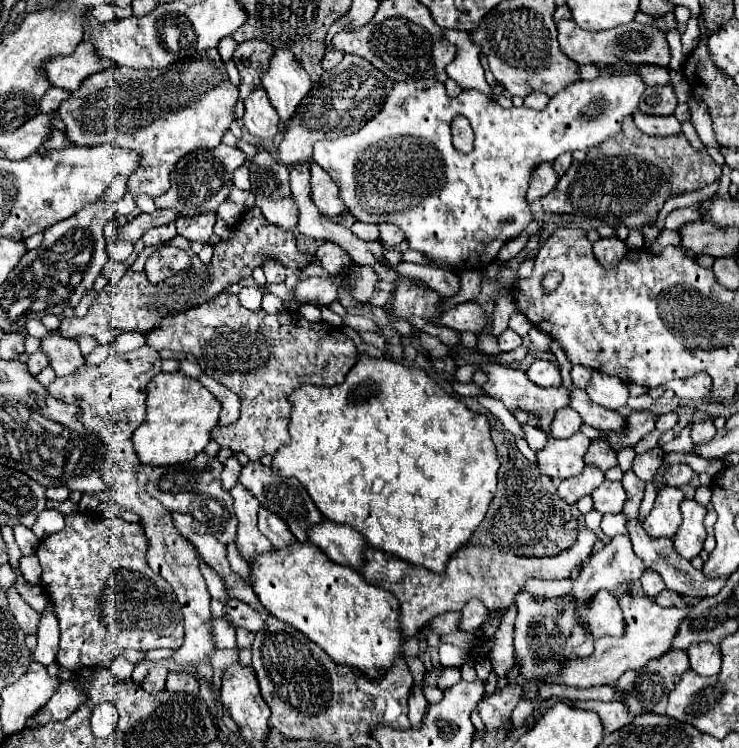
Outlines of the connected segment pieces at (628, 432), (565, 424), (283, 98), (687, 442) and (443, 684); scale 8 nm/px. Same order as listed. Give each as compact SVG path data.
M634 411L626 419L625 435L613 435L613 433L603 435L603 439L607 439L611 447L615 447L615 451L619 451L621 447L633 447L643 435L653 431L657 415L653 415L651 411Z
M563 407L561 411L557 411L553 425L551 425L551 437L571 437L573 433L577 433L581 429L583 421L579 417L577 411L573 411L571 407Z
M275 51L261 83L283 125L293 119L299 103L313 87L307 71L299 67L299 61L289 51Z
M685 427L673 441L669 441L669 443L663 443L663 445L659 445L661 447L661 451L667 455L667 453L671 453L671 451L681 451L681 453L685 453L685 451L689 451L691 447L693 447L693 441L691 441L691 429L689 427Z
M445 667L445 669L441 671L439 679L437 679L437 687L439 687L439 689L449 689L449 687L453 687L453 685L459 683L459 681L461 681L459 669L457 669L457 667Z

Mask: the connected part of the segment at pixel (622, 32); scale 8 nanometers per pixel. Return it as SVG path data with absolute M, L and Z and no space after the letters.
M561 19L557 23L557 41L559 41L559 47L561 51L571 59L575 61L577 65L589 65L589 63L617 63L617 61L627 61L627 63L663 63L663 65L669 65L669 45L667 45L667 39L665 39L665 33L663 37L659 35L659 31L653 27L653 25L639 25L637 21L633 23L627 23L627 25L619 25L619 27L613 27L613 29L605 29L605 31L585 31L585 29L579 29L573 19Z

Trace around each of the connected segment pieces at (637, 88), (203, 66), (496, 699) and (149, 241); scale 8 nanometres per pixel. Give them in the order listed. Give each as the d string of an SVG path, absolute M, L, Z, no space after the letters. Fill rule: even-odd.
M601 73L597 79L593 81L577 81L573 85L569 85L567 89L563 89L559 95L555 95L549 105L543 109L543 111L531 111L527 107L511 107L511 109L503 109L499 103L495 103L491 97L487 97L485 93L477 91L477 89L463 89L459 93L459 97L451 99L447 93L445 93L445 85L435 81L435 79L415 79L415 81L407 81L407 83L395 83L391 95L387 97L387 103L383 107L383 111L379 111L379 115L371 121L365 123L365 127L361 127L361 131L357 133L351 133L351 135L345 135L341 139L335 139L335 141L319 141L315 143L315 149L313 149L313 161L323 167L327 173L331 173L335 177L335 183L339 185L339 197L343 199L343 203L347 205L349 213L355 215L357 221L363 221L363 223L383 223L383 221L389 221L389 223L395 223L399 225L403 231L405 231L405 237L407 237L407 243L409 243L409 249L413 251L419 251L423 253L433 265L441 267L441 269L449 269L453 273L459 273L459 271L465 271L465 269L485 269L489 263L495 261L499 249L519 237L525 227L533 221L533 215L531 215L531 209L529 209L529 203L525 199L527 195L527 189L529 189L529 177L533 173L533 169L541 163L547 163L547 161L555 161L561 153L569 151L587 151L599 143L603 143L605 139L617 135L621 131L621 123L627 115L635 115L637 107L639 107L639 101L641 101L641 95L645 91L645 81L641 79L641 75L637 73L631 73L631 75L609 75L609 73ZM455 115L465 115L473 127L473 133L475 133L475 147L471 153L461 153L457 151L453 145L451 145L451 121ZM507 217L511 217L511 223L503 223Z
M207 49L197 59L179 61L165 69L113 67L113 71L91 75L59 107L59 117L75 145L111 143L141 153L141 165L129 177L127 191L133 197L147 193L155 199L171 187L171 167L183 155L221 143L223 133L233 123L231 111L237 99L237 87L229 81L217 49Z
M507 685L501 691L495 691L491 697L485 697L477 703L479 715L487 727L487 731L501 729L509 725L511 713L517 707L517 703L525 697L523 687L517 685Z
M167 223L167 225L161 225L161 227L155 227L155 229L145 231L145 235L143 235L141 239L143 239L145 245L165 245L165 243L169 243L175 235L177 235L175 223Z

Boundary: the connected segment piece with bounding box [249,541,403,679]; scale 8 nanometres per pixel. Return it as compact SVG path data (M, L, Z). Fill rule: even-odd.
M293 541L285 549L255 555L249 565L251 587L265 609L319 643L331 659L351 663L379 679L395 655L403 655L399 601L383 587L369 585L355 569L333 563L319 547Z

